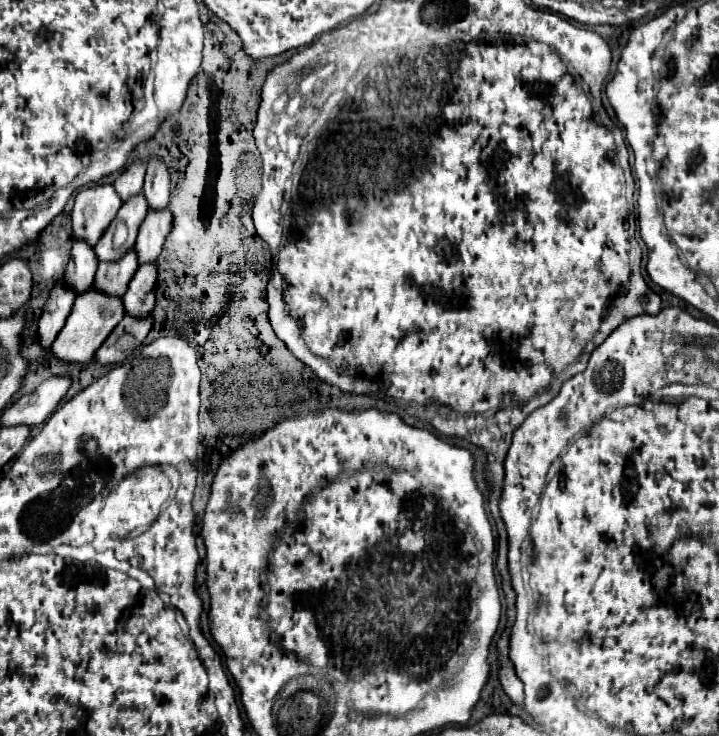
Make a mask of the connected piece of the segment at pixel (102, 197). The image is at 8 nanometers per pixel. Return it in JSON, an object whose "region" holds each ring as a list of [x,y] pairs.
{"region":[[[112,185],[86,187],[76,195],[72,209],[72,235],[76,241],[84,241],[90,247],[104,235],[104,229],[116,217],[122,201]]]}

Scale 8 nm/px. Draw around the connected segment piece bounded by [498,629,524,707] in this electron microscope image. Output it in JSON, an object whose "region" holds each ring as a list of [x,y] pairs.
{"region":[[[506,629],[504,635],[498,639],[498,657],[500,657],[500,665],[502,665],[500,667],[500,683],[502,683],[502,689],[506,691],[506,695],[512,699],[512,703],[516,703],[518,707],[524,707],[524,685],[516,677],[514,665],[508,657],[508,641],[510,641],[510,633]]]}

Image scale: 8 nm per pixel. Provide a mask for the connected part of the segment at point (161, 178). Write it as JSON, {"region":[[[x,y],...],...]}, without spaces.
{"region":[[[150,159],[146,167],[146,181],[144,181],[144,197],[148,201],[148,209],[160,211],[168,207],[170,197],[170,175],[166,165],[160,159]]]}

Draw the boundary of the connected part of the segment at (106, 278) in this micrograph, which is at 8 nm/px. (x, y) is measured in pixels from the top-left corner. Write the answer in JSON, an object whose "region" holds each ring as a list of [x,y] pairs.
{"region":[[[134,249],[126,253],[124,259],[116,263],[100,263],[96,277],[94,277],[94,287],[102,293],[108,293],[112,297],[122,297],[128,289],[128,281],[132,279],[132,273],[136,273],[138,263]]]}

